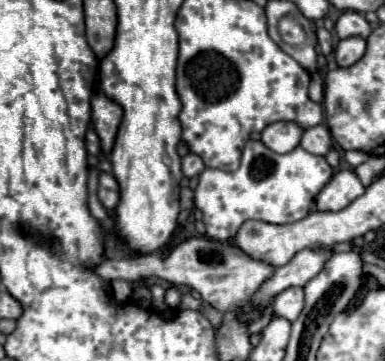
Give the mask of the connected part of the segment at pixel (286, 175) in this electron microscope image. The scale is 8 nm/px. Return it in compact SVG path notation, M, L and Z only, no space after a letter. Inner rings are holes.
M249 141L243 149L241 167L237 171L221 171L207 167L199 175L195 189L195 207L203 213L207 237L229 241L247 219L261 219L283 225L295 223L309 215L317 193L331 179L333 169L321 155L313 155L295 147L291 153L279 155L267 149L261 141Z

